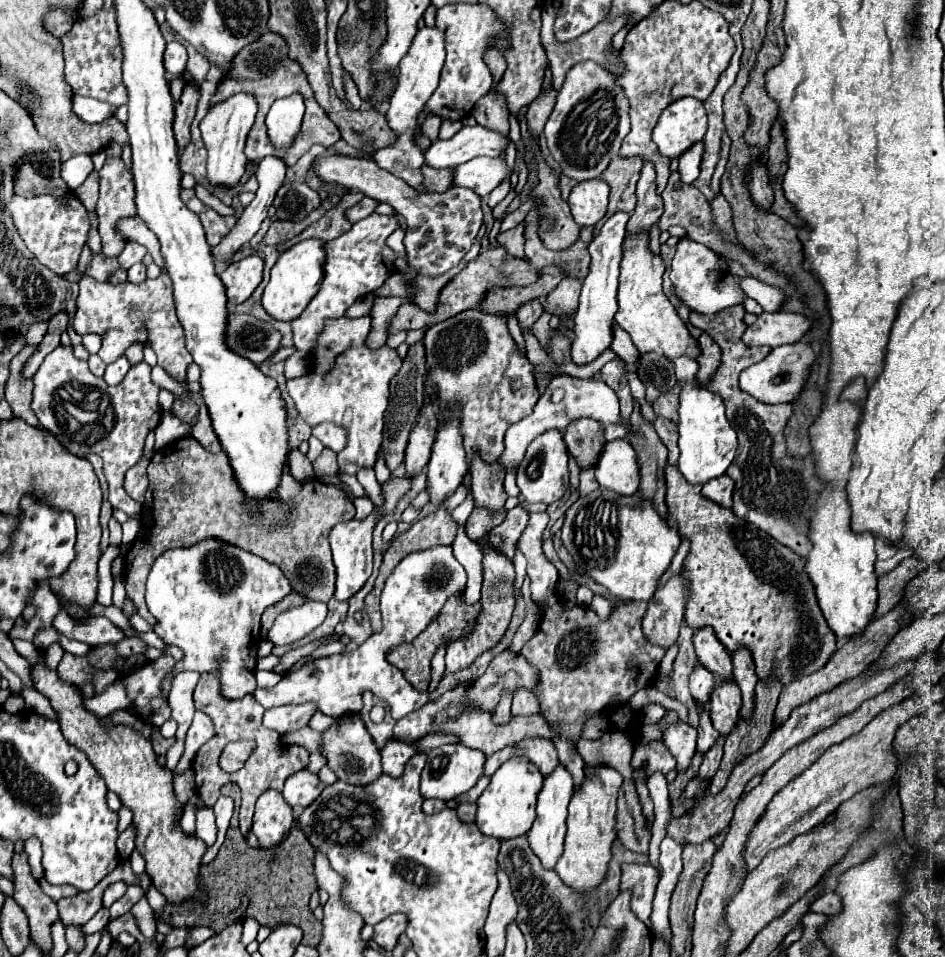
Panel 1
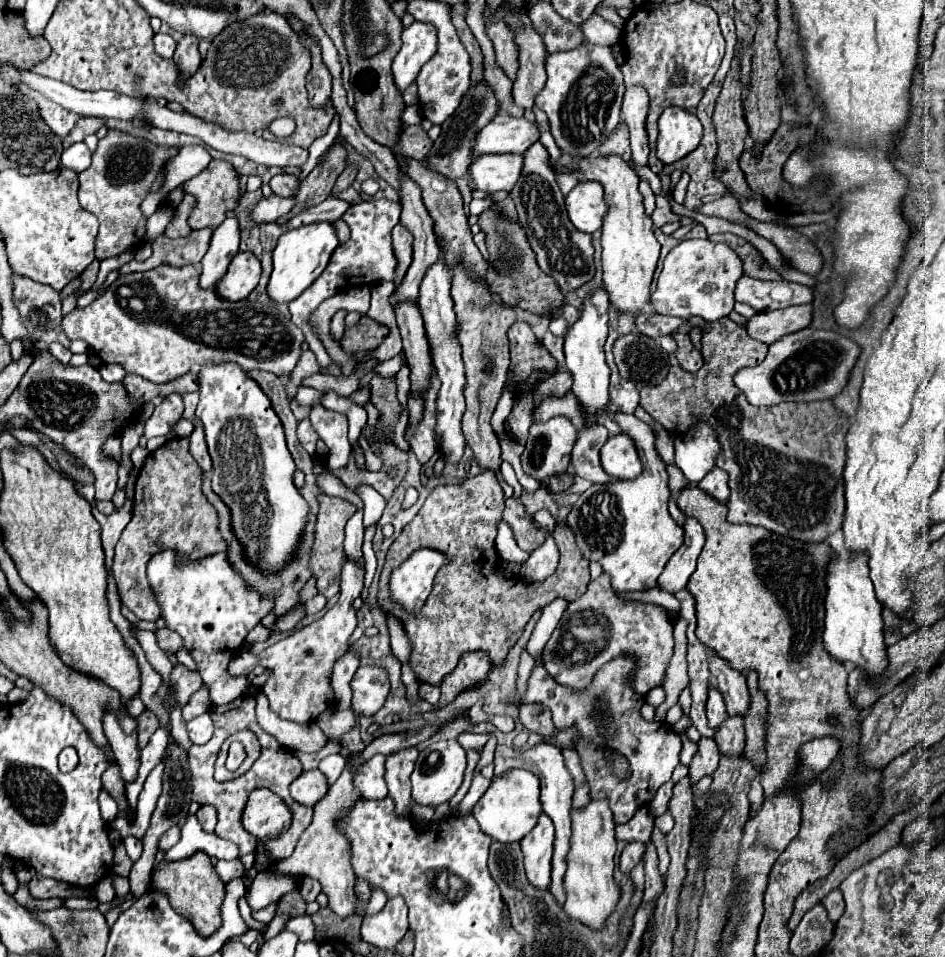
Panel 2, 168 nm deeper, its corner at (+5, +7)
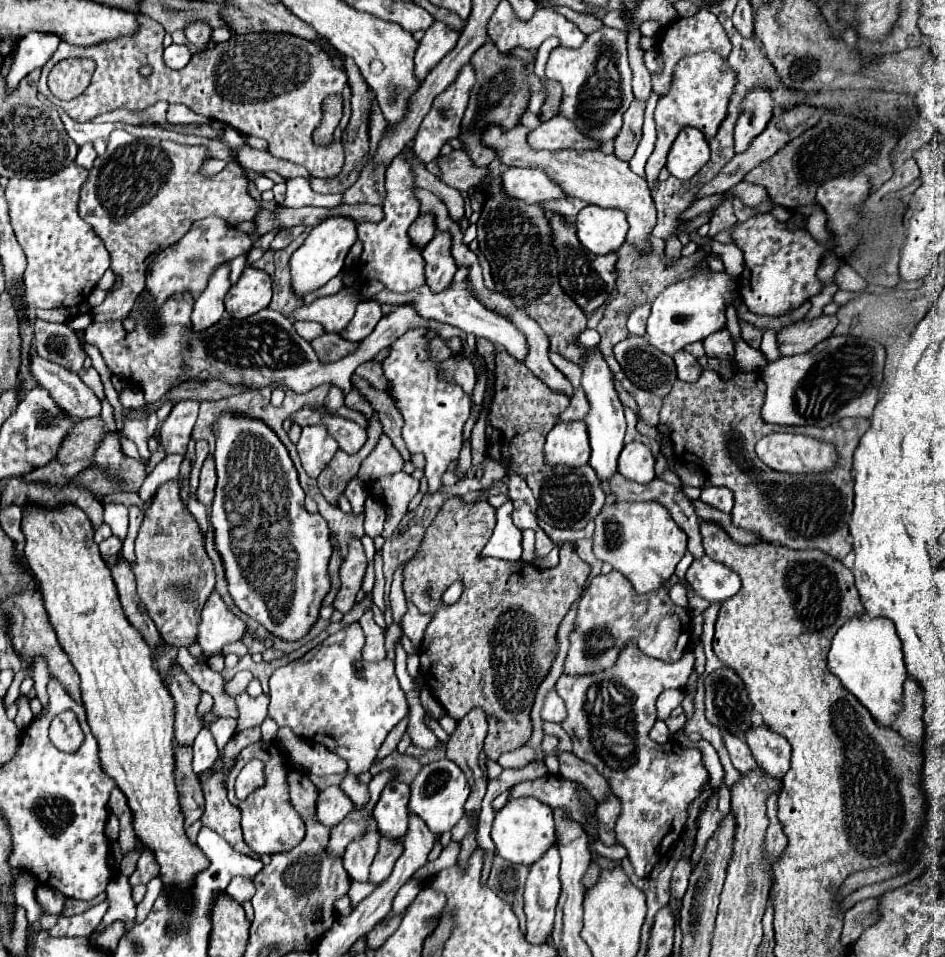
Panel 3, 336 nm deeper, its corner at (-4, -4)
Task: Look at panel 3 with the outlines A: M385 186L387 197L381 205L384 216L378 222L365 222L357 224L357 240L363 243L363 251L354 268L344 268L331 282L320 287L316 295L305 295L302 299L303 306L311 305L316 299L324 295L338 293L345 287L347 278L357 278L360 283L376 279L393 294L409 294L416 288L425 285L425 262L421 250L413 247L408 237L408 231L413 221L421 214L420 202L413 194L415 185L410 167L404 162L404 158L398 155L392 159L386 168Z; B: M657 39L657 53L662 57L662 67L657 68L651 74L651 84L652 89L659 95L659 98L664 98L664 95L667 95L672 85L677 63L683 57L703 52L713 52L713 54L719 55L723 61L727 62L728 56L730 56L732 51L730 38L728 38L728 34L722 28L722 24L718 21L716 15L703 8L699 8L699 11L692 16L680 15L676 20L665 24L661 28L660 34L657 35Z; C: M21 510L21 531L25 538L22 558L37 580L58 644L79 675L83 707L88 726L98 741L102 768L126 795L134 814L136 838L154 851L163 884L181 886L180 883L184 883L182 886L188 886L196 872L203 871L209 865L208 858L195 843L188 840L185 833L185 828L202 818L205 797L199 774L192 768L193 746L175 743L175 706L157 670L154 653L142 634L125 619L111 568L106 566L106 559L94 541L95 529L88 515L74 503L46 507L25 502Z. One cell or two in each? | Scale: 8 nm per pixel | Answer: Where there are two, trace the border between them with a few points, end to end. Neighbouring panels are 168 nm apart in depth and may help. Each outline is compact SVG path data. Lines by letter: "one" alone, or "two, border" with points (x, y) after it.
A: one
B: one
C: two, border (174, 742), (172, 777), (178, 793), (184, 828)

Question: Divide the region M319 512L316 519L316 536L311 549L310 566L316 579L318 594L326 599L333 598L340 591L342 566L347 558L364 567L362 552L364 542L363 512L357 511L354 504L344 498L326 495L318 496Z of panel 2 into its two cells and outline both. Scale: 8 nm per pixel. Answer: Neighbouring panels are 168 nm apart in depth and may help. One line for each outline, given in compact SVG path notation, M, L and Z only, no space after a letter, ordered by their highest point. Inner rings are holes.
M326 495L318 496L319 512L316 519L316 536L311 549L310 566L312 574L316 579L316 588L318 594L326 599L333 598L340 591L340 580L342 574L342 566L346 557L344 551L344 531L347 522L351 516L355 514L357 508L354 504L344 500L344 498Z
M356 511L345 526L344 551L347 559L352 560L360 567L364 567L362 552L364 533L363 512Z

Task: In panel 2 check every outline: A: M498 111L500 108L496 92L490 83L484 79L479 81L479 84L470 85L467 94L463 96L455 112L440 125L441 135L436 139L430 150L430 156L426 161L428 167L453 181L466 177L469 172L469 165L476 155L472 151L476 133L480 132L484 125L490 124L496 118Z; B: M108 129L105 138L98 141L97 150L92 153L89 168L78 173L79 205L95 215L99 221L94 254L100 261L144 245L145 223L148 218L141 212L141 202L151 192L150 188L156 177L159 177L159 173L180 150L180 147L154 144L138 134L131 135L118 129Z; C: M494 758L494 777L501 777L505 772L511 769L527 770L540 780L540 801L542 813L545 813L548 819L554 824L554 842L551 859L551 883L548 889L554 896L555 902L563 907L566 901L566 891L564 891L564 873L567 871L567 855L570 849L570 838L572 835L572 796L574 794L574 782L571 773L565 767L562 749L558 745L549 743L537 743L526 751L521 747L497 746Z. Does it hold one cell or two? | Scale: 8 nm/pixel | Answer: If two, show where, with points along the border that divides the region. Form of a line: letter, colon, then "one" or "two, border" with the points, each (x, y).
A: one
B: one
C: one

